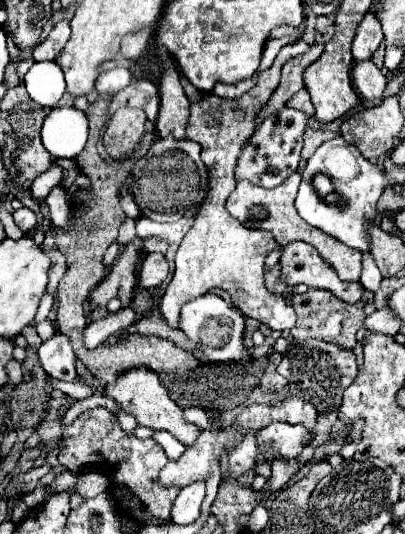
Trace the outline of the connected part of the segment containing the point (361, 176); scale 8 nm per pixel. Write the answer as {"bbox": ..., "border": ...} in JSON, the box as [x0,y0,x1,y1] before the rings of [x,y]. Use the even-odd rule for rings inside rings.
{"bbox":[296,136,388,292],"border":[[[342,136],[324,142],[308,160],[306,168],[302,170],[302,184],[296,196],[296,210],[298,214],[312,226],[324,230],[326,234],[342,240],[344,244],[348,244],[350,248],[362,250],[364,252],[364,270],[360,276],[360,284],[370,290],[370,292],[378,292],[380,290],[380,280],[382,274],[374,262],[374,258],[368,254],[368,234],[364,232],[364,222],[374,220],[378,210],[376,210],[376,202],[382,196],[384,188],[388,186],[386,176],[378,170],[376,164],[372,164],[370,160],[366,160],[358,148],[350,146]],[[314,174],[326,174],[332,184],[334,184],[334,192],[328,194],[326,198],[320,198],[316,194],[316,190],[312,188],[312,176]]]}

